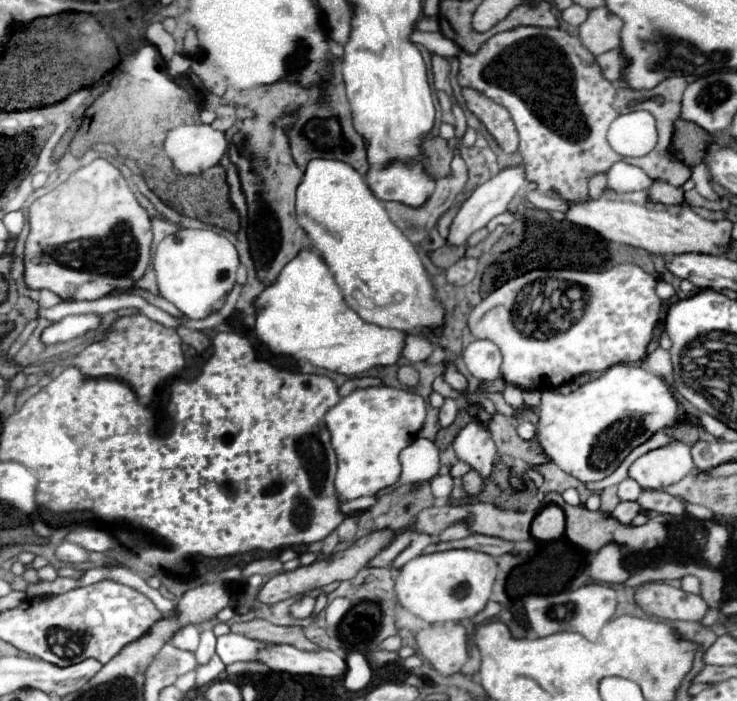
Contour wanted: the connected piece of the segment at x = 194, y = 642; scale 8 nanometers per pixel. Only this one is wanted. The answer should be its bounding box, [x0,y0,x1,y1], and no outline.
[172,626,200,652]

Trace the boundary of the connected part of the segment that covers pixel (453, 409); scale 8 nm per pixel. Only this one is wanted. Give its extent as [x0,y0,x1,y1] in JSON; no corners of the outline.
[438,398,460,426]

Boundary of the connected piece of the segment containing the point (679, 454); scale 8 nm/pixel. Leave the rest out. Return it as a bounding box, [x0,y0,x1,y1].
[628,440,694,490]

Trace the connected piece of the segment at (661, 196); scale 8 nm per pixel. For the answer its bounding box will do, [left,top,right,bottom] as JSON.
[648,180,684,205]

